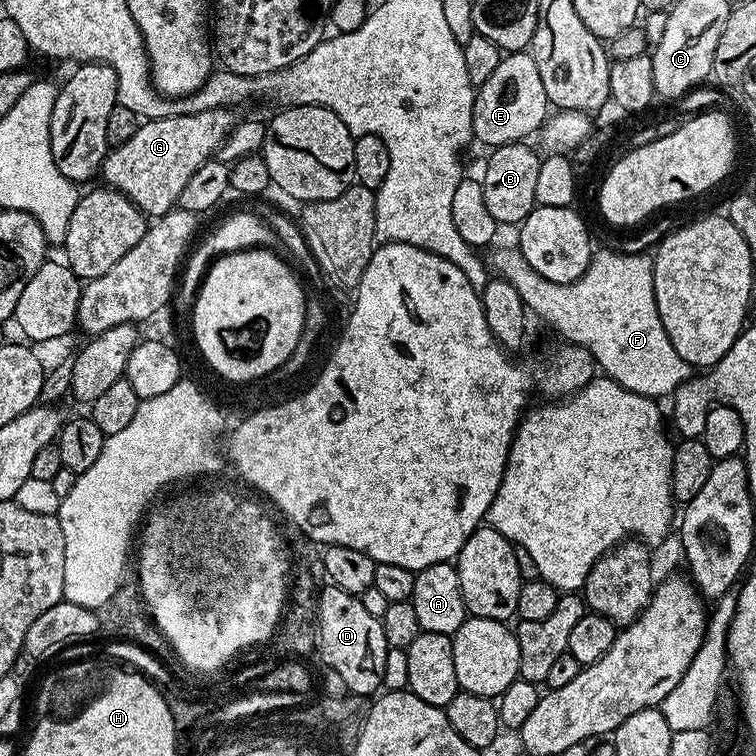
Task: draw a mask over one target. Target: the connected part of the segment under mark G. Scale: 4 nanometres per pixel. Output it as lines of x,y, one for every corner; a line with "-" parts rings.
211,108
201,112
186,112
182,116
167,116
161,120
144,120
134,138
126,138
126,142
115,145
105,156
102,169
103,183
130,198
130,202
141,208
145,216
165,216
177,207
182,190
185,189
186,182
193,178
194,172
219,153
221,144
227,140
234,127
232,114
232,108

